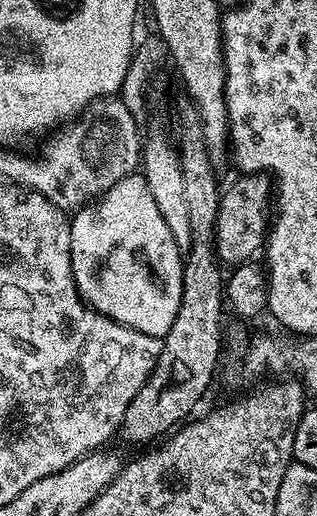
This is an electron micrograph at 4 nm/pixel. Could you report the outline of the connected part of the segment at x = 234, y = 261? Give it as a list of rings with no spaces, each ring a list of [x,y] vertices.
[[[246,173],[238,178],[234,185],[224,186],[214,225],[214,249],[217,251],[218,260],[224,264],[226,261],[229,267],[236,267],[242,262],[248,262],[254,256],[252,253],[260,254],[271,228],[270,178],[264,173]]]

